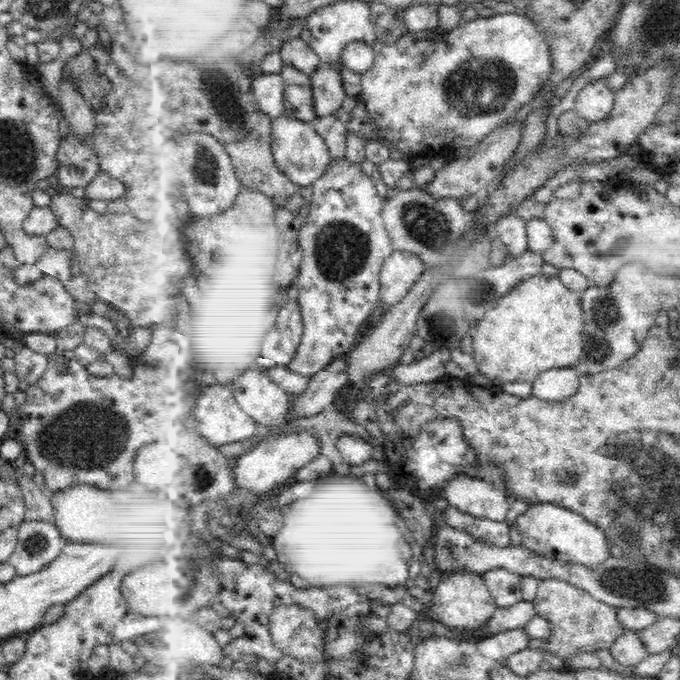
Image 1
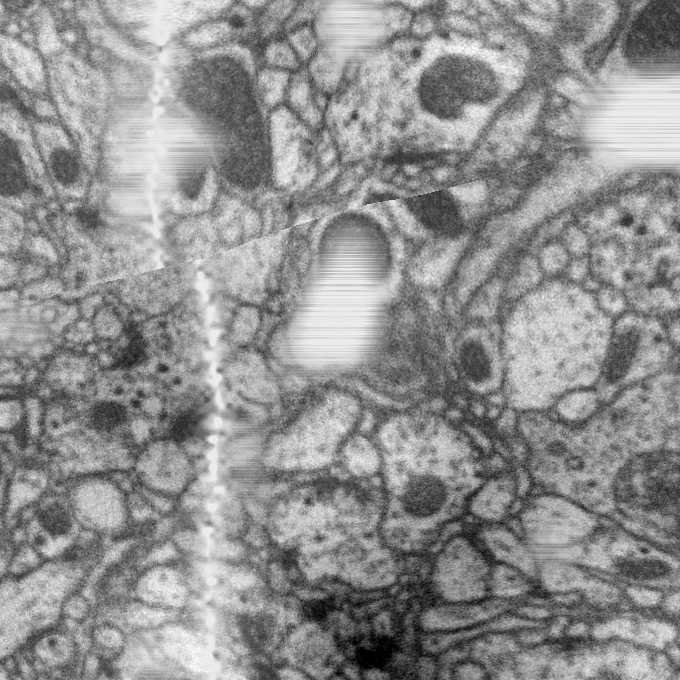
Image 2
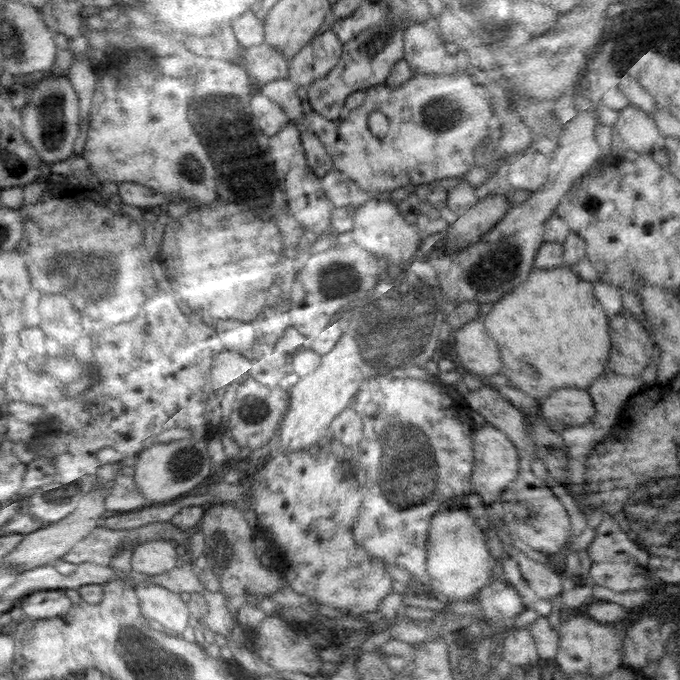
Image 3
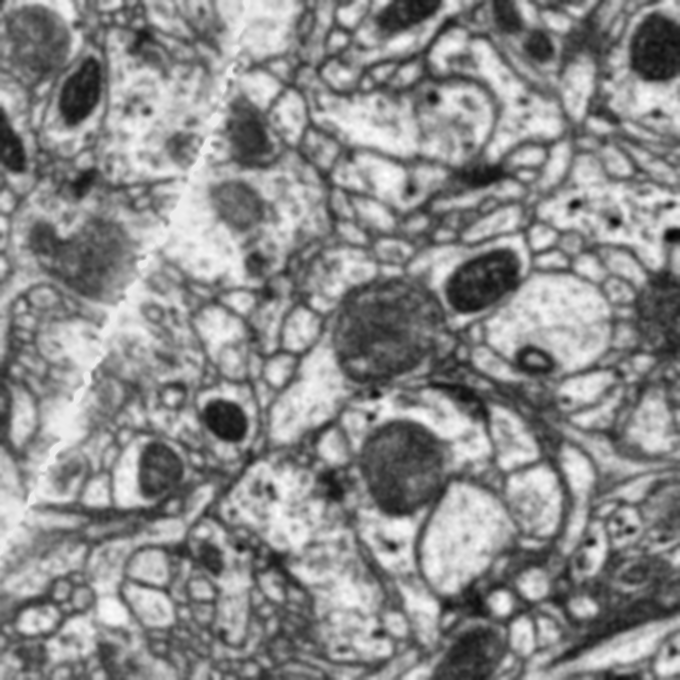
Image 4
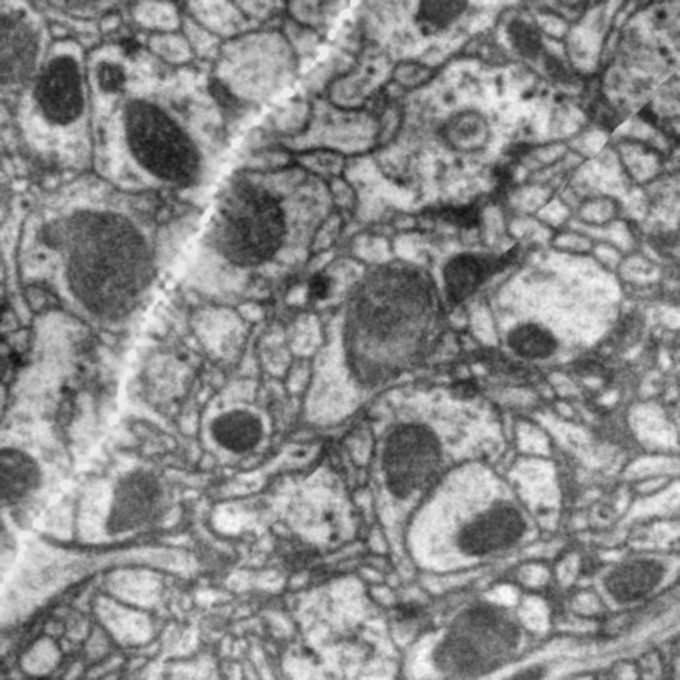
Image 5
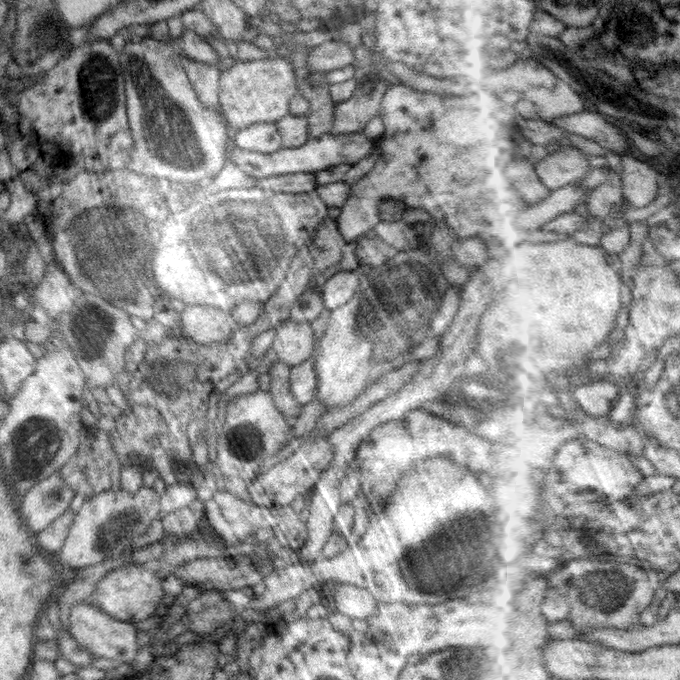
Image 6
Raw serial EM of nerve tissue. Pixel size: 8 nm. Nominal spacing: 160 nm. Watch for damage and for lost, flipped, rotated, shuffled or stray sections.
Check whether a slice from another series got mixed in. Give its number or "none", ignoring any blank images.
none

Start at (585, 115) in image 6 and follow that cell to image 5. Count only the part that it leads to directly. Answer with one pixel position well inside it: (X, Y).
(596, 142)

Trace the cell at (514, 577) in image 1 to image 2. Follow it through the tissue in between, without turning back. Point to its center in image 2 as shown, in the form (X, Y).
(508, 584)

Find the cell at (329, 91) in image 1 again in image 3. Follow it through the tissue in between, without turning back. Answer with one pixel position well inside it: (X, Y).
(369, 59)

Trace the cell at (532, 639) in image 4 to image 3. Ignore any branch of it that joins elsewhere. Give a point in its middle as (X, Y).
(519, 649)

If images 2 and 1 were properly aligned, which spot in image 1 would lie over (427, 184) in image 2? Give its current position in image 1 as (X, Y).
(447, 180)

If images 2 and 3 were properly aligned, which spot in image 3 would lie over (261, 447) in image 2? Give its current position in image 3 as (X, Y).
(268, 440)

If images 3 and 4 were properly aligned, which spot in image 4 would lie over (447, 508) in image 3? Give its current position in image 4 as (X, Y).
(453, 509)

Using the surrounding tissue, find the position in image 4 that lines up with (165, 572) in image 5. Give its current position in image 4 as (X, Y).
(173, 555)

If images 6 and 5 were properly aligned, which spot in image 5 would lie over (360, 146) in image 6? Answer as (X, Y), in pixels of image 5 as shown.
(357, 134)

